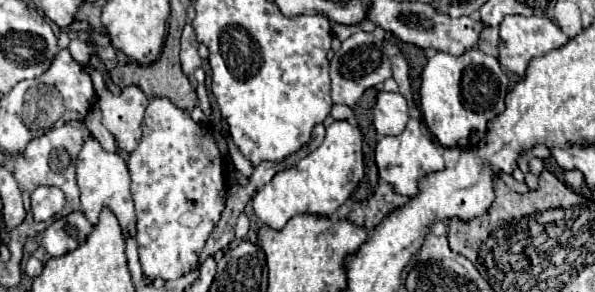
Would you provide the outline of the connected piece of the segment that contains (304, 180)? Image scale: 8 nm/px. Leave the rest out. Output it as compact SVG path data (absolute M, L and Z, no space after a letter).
M333 121L327 127L323 143L315 151L303 157L297 165L279 171L263 189L255 193L255 215L271 229L283 229L285 223L297 213L333 215L337 207L349 199L349 195L365 175L361 145L363 135L359 127L353 127L347 121Z

